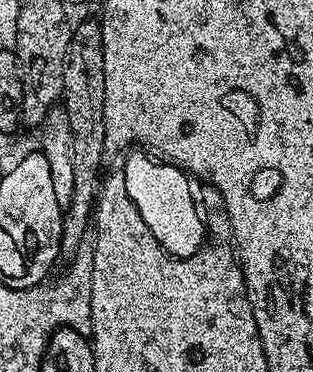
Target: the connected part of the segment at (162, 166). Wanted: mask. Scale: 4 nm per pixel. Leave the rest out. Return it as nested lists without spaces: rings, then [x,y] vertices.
[[[135,149],[129,154],[124,169],[121,169],[121,176],[125,180],[129,199],[139,209],[152,235],[169,255],[185,259],[197,254],[205,243],[205,227],[187,179],[189,177],[176,164],[155,161],[142,150]]]

